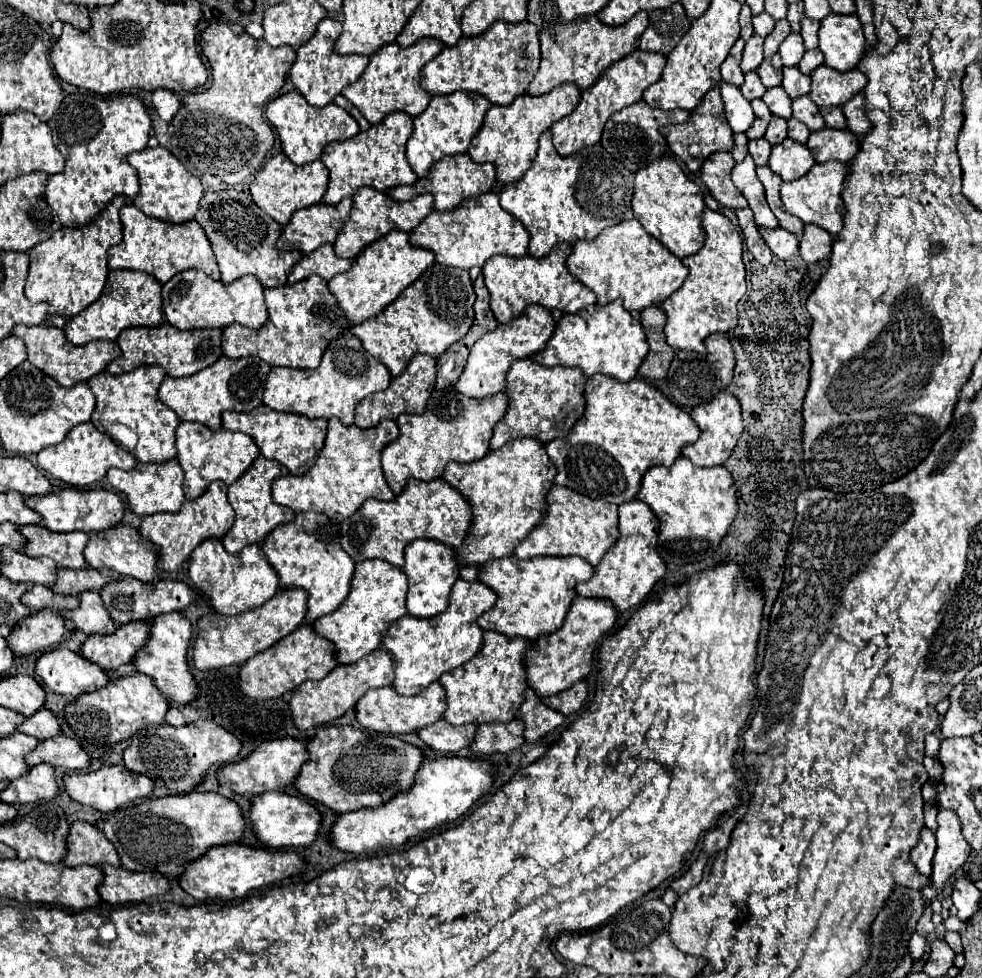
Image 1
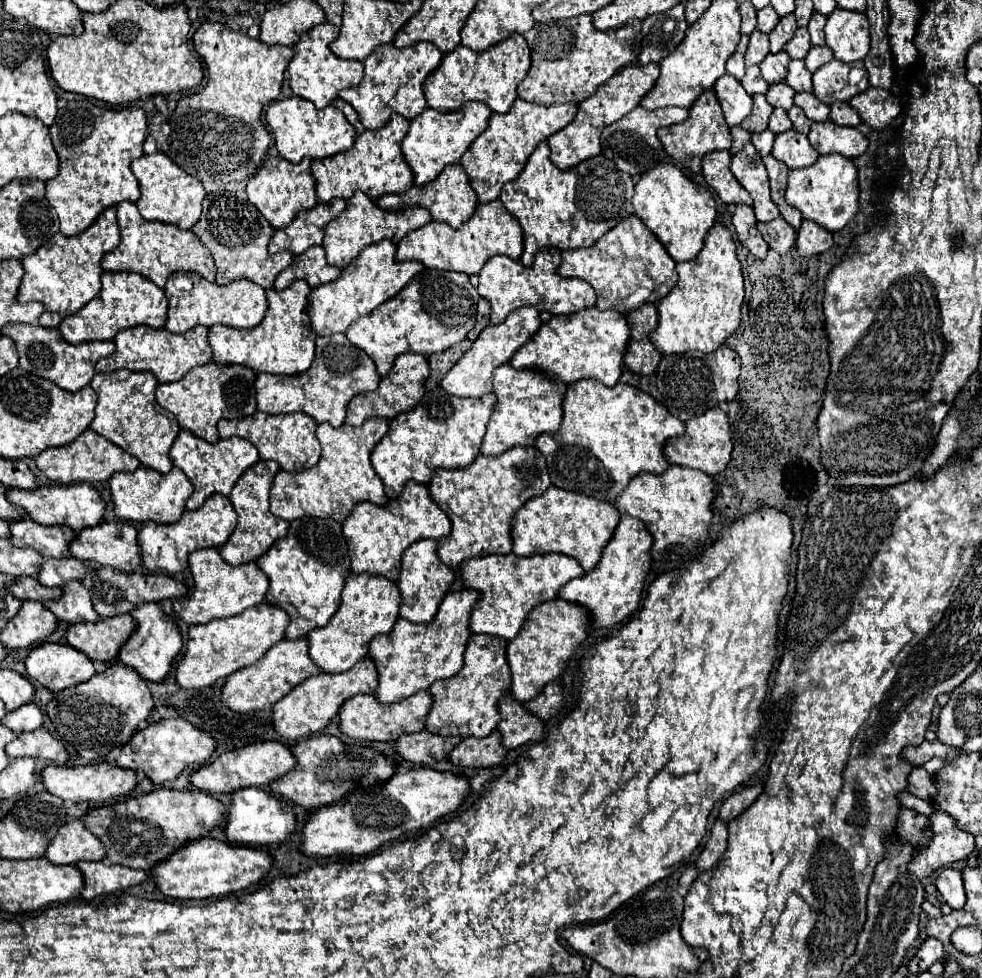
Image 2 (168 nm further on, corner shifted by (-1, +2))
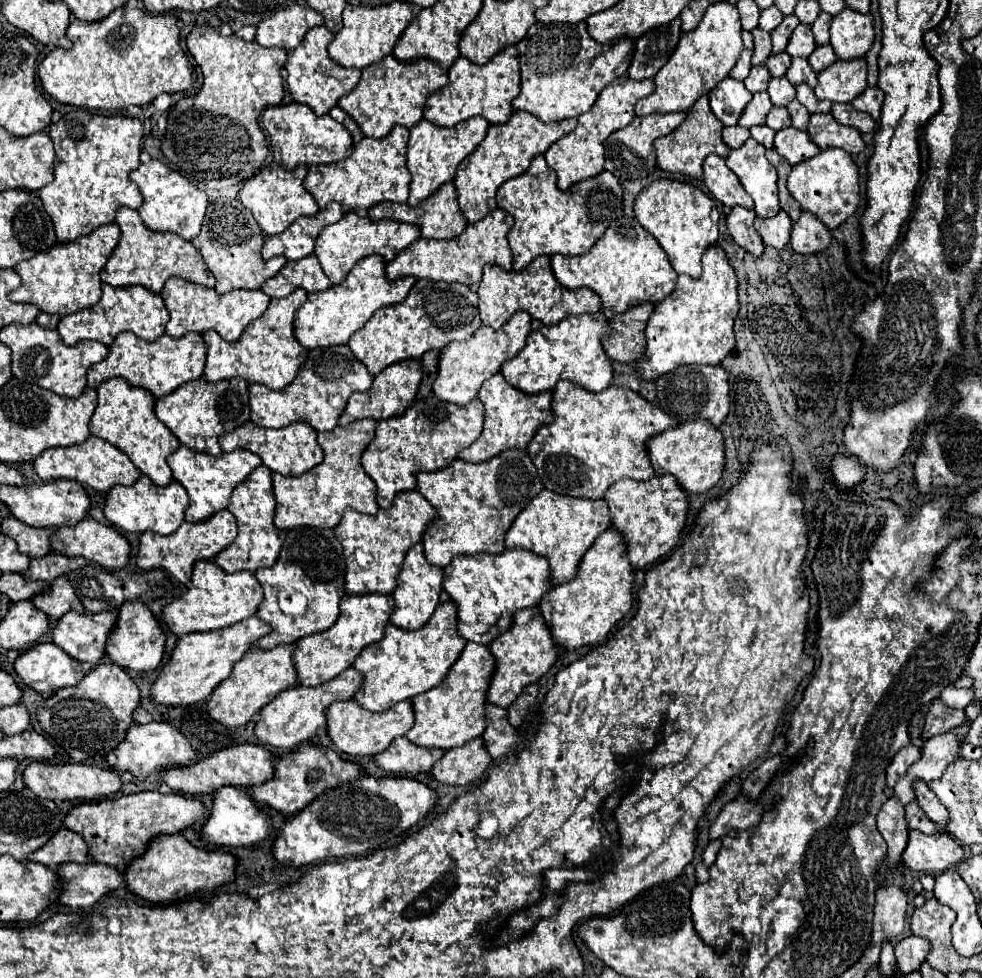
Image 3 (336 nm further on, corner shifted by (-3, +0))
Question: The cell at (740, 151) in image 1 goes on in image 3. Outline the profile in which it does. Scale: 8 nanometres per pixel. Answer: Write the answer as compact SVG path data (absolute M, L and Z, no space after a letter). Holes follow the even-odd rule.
M725 126L723 128L723 142L729 148L739 148L747 138L749 138L749 130L745 130L743 126Z

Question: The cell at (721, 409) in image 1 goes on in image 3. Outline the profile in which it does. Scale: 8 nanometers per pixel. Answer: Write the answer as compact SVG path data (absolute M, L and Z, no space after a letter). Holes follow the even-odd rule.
M693 420L679 424L677 428L665 430L659 436L653 436L647 444L647 454L655 476L671 474L677 478L679 486L687 494L703 494L711 490L723 476L725 456L723 456L723 436L721 432L707 424L707 420Z

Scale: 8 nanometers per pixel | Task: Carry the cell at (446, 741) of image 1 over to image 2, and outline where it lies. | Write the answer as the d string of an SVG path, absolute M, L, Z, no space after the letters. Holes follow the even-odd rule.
M421 730L413 734L403 734L397 740L397 752L409 762L433 766L435 762L445 760L461 740L463 738L441 738L439 734L429 734L429 730Z

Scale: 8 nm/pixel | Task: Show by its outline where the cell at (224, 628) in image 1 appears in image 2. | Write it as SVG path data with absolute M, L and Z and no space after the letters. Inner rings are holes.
M261 602L255 608L249 608L241 614L213 620L207 624L191 626L187 636L187 650L183 660L177 664L177 682L183 688L205 688L215 684L229 674L251 666L261 660L265 652L285 638L285 628L289 626L289 614L271 602Z

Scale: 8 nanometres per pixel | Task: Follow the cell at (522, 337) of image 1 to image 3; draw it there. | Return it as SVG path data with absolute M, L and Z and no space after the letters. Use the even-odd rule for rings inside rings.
M517 312L501 330L481 326L469 340L447 344L439 354L439 370L433 382L433 394L439 400L453 402L457 406L469 404L477 396L481 384L493 374L497 374L501 364L513 358L525 346L529 332L531 332L531 316L527 312Z

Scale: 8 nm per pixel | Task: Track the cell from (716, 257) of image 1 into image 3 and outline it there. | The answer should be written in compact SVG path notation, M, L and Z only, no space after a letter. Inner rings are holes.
M711 246L703 254L703 276L693 280L681 274L669 298L655 306L655 312L645 328L645 354L635 362L637 376L641 380L655 382L659 376L683 364L717 366L735 344L733 320L737 310L737 276L725 252L717 246Z

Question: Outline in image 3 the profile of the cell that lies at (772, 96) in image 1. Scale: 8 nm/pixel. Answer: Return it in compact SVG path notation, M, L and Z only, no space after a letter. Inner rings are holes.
M783 76L783 78L771 78L767 88L771 102L775 106L787 106L791 100L795 100L795 86Z

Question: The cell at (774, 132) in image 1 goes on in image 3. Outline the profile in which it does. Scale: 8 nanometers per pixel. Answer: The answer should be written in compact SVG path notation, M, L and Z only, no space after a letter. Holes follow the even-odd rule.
M773 106L767 114L767 122L765 122L769 128L773 130L781 130L781 128L789 128L791 126L791 116L787 112L787 108L777 108Z

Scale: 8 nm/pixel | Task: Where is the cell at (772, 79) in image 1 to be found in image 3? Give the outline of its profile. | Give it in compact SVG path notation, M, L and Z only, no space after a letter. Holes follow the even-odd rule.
M781 52L781 54L771 54L771 56L767 58L767 62L765 62L765 66L767 66L769 72L771 72L771 76L785 76L789 64L791 64L791 56L787 56L785 52Z

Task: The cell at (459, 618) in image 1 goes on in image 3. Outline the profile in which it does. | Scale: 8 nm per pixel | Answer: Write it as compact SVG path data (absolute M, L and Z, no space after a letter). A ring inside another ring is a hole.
M453 602L439 604L429 622L419 630L411 632L387 624L383 640L363 648L361 656L357 656L351 666L363 674L363 688L353 696L353 700L361 708L383 712L401 700L427 692L447 676L465 644L467 642L457 634L457 612Z

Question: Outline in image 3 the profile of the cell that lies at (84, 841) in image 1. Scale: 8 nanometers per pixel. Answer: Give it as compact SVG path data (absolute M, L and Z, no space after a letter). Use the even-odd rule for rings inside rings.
M61 828L59 832L55 832L55 836L51 836L51 840L43 848L39 848L39 852L27 856L27 860L57 868L65 862L87 862L87 852L87 844L79 834Z

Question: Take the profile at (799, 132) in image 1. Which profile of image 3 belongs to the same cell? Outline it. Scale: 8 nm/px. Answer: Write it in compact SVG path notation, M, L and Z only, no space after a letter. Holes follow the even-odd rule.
M793 100L789 106L787 106L789 114L791 114L791 120L793 120L793 126L799 128L799 130L805 130L807 124L809 124L809 112L803 108L803 104L799 104L797 100Z

